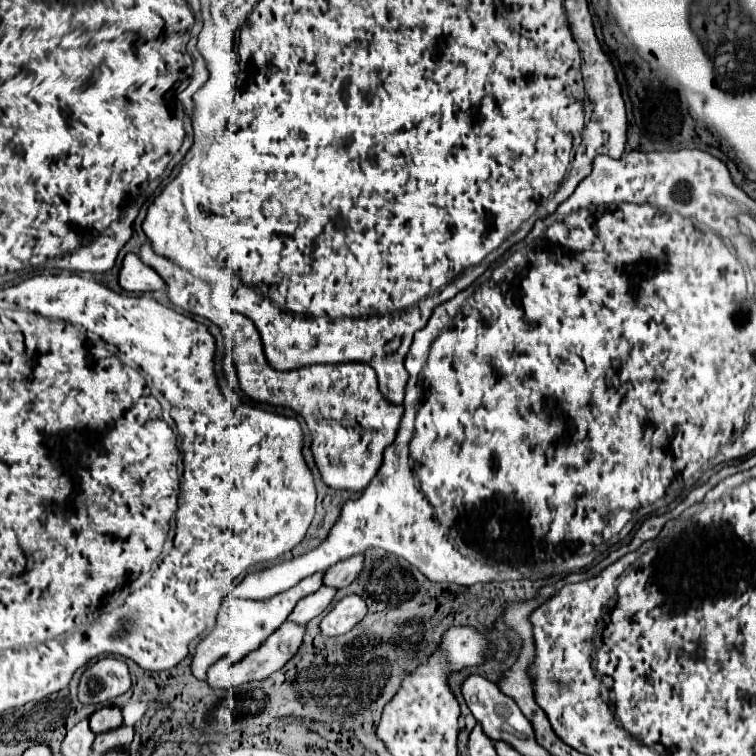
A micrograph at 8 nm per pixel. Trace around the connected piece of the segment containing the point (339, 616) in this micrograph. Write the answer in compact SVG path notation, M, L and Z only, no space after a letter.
M348 595L334 605L332 611L320 621L320 631L326 637L338 637L348 633L366 615L366 603L358 595Z

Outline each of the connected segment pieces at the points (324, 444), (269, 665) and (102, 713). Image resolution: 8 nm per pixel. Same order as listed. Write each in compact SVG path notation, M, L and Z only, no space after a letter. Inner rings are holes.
M150 241L140 247L140 259L158 271L166 281L168 297L174 305L188 313L196 313L214 321L226 337L228 357L238 369L240 389L254 401L290 407L300 413L312 435L312 455L322 481L332 489L364 491L376 475L384 449L394 441L404 407L392 405L378 393L378 381L374 369L366 363L334 363L334 365L310 365L304 369L292 369L290 373L278 373L266 361L262 353L262 341L254 323L228 307L212 307L212 287L206 281L198 281L192 273L178 267L174 261L156 255ZM223 314L228 314L224 317ZM228 329L228 335L226 335Z
M286 621L286 623L282 623L282 625L276 629L274 635L268 637L268 641L262 643L260 649L256 649L254 653L246 655L242 661L238 661L238 663L224 663L224 659L216 661L216 663L208 669L208 679L206 679L206 683L208 683L212 689L232 689L232 687L238 687L238 685L248 683L248 681L266 679L266 677L272 675L274 671L282 669L282 667L286 665L286 661L296 655L298 647L302 645L302 637L304 637L304 627Z
M102 707L90 717L90 729L94 733L106 733L122 725L122 711L118 707Z

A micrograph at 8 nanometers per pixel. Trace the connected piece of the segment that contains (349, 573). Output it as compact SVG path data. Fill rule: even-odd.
M354 555L350 557L348 561L340 561L338 565L330 567L324 577L322 577L322 585L326 587L334 587L334 589L342 589L342 587L348 587L356 575L360 573L362 569L362 561L364 557L362 555Z

